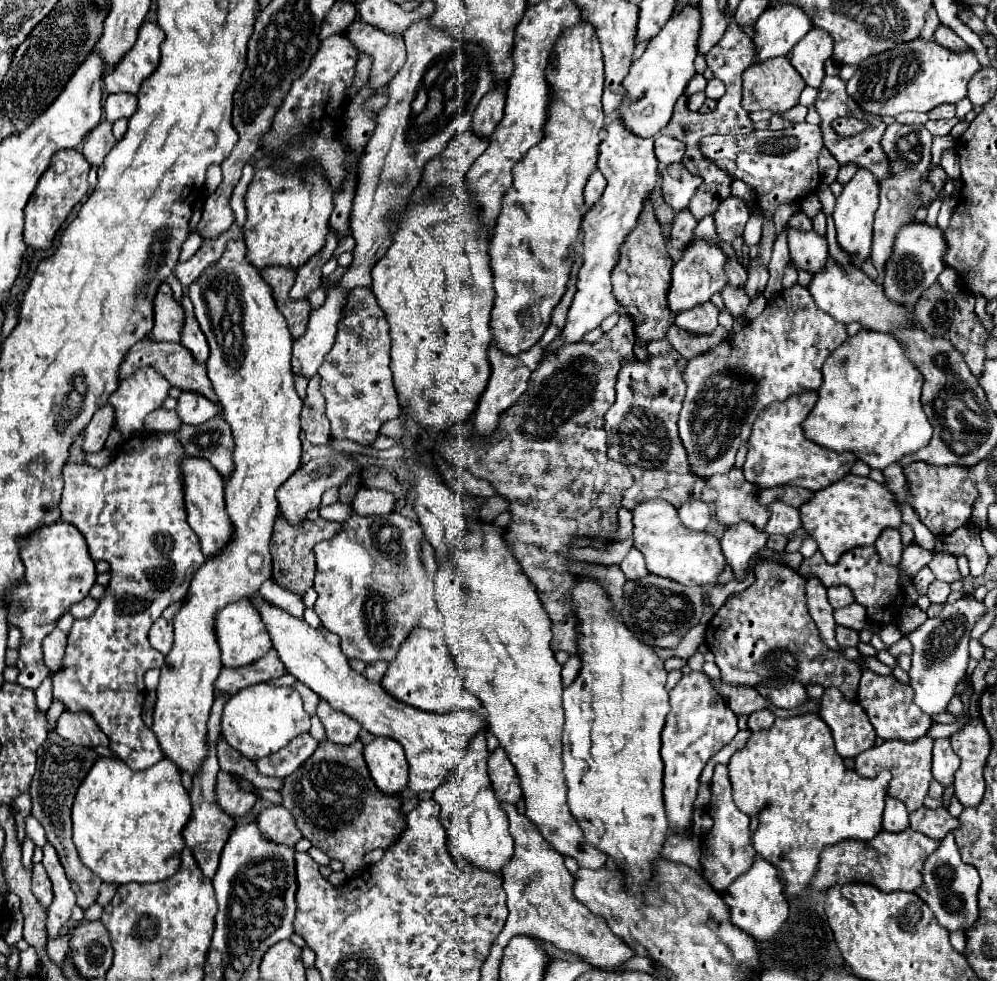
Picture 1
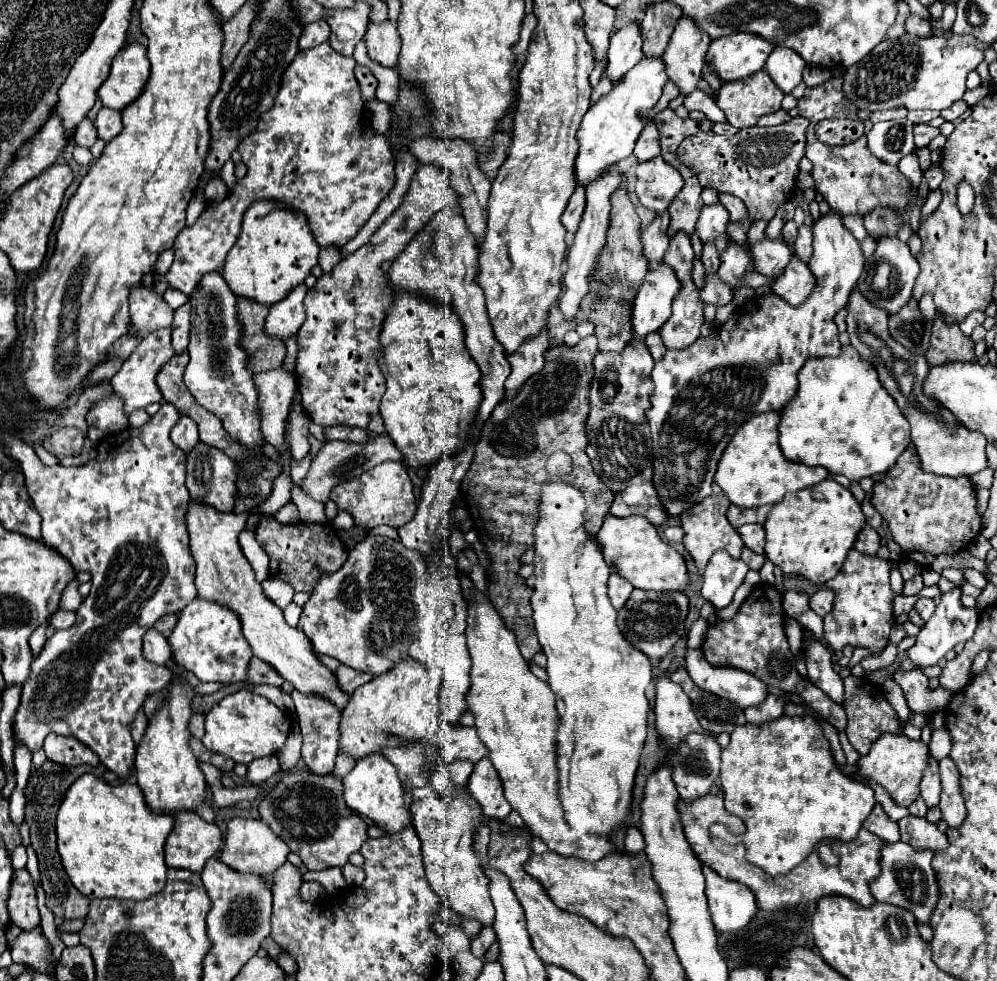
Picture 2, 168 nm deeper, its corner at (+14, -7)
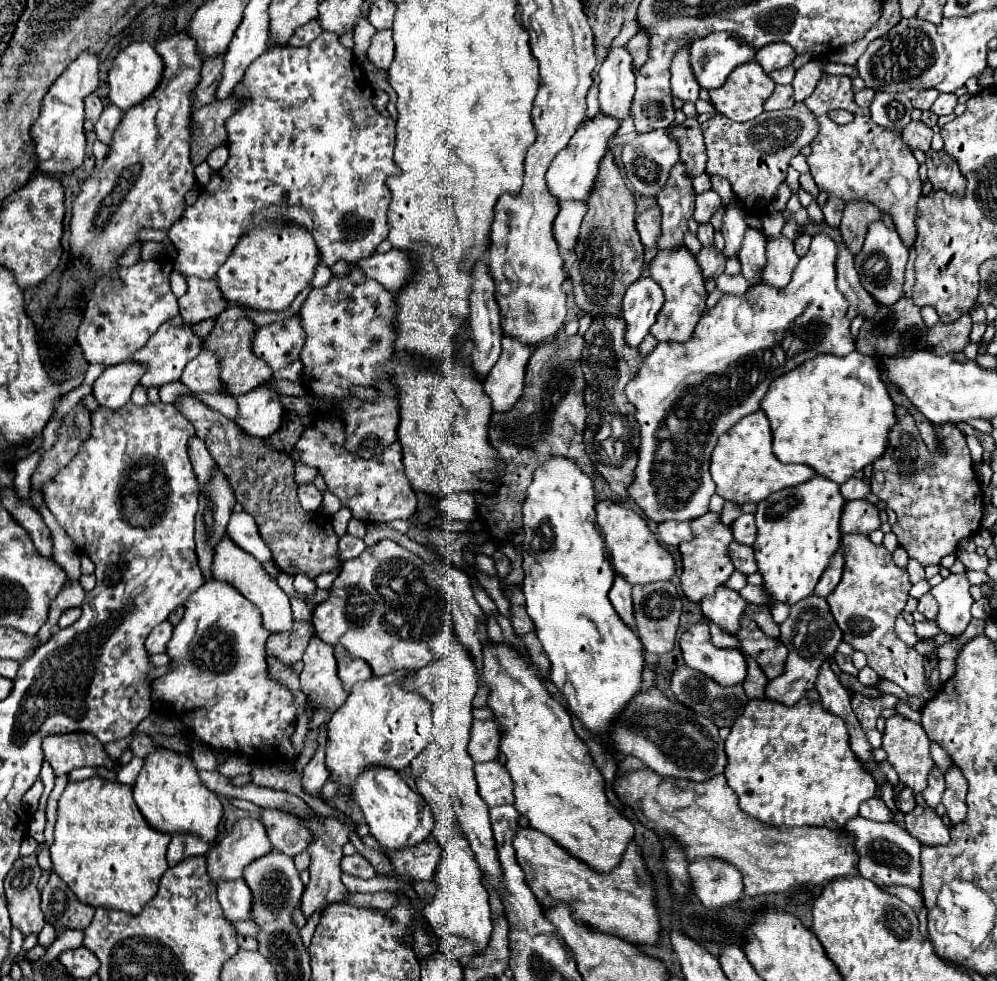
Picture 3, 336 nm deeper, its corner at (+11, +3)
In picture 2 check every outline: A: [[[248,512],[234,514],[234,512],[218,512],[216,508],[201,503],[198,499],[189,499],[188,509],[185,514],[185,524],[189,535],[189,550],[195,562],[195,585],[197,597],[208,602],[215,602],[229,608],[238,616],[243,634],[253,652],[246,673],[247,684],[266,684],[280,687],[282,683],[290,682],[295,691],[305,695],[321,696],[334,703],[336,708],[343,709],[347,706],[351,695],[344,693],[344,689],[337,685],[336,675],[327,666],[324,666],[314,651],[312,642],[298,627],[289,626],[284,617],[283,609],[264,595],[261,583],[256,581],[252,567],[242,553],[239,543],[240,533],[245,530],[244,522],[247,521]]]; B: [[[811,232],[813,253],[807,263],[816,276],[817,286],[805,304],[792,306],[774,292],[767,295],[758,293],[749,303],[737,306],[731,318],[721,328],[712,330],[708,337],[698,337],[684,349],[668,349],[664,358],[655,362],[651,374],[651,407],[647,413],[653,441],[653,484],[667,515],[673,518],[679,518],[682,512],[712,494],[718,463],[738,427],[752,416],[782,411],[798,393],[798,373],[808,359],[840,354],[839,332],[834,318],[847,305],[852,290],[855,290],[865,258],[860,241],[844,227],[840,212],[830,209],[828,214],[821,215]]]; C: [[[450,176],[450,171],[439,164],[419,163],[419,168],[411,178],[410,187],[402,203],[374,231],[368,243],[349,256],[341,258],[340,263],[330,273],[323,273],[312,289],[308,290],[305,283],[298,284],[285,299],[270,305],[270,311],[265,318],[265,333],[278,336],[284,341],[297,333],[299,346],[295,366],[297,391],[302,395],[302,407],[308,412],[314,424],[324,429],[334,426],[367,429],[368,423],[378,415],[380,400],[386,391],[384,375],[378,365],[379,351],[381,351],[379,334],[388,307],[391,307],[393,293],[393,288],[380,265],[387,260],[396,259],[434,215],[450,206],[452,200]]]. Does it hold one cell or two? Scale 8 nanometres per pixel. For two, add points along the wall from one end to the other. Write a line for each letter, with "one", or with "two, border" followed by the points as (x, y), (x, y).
A: two, border (253, 657), (259, 657), (270, 664), (284, 680)
B: one
C: two, border (307, 289), (302, 301), (305, 316), (297, 329), (297, 333)

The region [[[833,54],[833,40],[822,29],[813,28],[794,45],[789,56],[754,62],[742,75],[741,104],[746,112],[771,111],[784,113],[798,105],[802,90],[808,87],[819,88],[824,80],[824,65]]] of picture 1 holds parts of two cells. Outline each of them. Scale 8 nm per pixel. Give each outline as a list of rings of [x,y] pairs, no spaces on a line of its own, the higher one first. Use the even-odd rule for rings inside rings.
[[[813,28],[794,45],[789,61],[808,87],[819,88],[824,80],[824,65],[833,54],[833,40],[822,29]]]
[[[789,56],[770,58],[762,63],[754,62],[744,70],[742,80],[741,104],[746,112],[784,113],[798,105],[800,93],[806,87],[800,73],[790,64]]]

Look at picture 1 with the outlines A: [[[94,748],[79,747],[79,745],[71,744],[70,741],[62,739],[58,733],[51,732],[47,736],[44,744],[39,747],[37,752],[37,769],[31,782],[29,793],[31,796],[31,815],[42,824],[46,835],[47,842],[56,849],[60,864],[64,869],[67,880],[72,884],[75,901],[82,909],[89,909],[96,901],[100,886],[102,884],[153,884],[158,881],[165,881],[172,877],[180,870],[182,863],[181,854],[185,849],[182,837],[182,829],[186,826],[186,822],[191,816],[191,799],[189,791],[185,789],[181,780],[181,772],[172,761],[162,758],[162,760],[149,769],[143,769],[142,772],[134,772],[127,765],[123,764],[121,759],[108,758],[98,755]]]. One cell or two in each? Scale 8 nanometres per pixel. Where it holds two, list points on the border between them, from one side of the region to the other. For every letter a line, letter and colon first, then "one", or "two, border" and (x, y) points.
A: two, border (99, 757), (77, 787), (71, 805), (70, 819), (72, 840), (77, 855), (103, 883)

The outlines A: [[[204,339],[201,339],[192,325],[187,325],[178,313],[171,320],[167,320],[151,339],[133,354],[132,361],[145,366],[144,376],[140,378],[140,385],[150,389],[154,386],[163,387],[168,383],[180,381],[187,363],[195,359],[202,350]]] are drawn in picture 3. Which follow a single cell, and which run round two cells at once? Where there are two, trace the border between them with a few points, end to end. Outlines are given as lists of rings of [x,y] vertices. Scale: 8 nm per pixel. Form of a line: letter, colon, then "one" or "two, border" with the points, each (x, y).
A: one

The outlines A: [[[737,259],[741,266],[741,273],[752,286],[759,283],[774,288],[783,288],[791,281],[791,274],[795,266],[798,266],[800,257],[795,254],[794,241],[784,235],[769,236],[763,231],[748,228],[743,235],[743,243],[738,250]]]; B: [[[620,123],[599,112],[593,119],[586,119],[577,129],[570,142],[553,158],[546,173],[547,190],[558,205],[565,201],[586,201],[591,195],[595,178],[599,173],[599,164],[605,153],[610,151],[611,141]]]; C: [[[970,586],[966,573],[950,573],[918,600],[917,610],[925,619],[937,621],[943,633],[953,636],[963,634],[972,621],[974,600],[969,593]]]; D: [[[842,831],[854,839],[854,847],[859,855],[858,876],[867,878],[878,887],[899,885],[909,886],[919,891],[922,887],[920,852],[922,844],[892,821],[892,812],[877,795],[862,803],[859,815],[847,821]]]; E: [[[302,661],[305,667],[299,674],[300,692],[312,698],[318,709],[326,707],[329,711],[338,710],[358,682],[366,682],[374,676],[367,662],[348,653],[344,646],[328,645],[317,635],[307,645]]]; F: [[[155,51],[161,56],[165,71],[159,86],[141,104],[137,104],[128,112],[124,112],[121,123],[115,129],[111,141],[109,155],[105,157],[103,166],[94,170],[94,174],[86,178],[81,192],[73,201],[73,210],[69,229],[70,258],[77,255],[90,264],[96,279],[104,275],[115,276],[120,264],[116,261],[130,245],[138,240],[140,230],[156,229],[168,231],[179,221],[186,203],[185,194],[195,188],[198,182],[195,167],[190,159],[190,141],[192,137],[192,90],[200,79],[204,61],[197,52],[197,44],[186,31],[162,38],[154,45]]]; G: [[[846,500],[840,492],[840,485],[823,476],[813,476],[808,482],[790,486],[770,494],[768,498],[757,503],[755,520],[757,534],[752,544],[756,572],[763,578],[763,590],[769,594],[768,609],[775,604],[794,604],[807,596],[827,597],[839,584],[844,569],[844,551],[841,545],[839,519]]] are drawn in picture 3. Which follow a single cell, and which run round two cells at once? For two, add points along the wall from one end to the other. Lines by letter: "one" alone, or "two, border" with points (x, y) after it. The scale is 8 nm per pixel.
A: two, border (767, 237), (765, 263), (761, 267), (760, 282)
B: one
C: two, border (930, 592), (938, 606), (935, 615), (936, 620)
D: two, border (859, 815), (874, 821), (891, 821)
E: two, border (334, 647), (333, 654), (337, 664), (338, 678), (347, 695)
F: one
G: two, border (839, 546), (814, 585), (814, 594)

